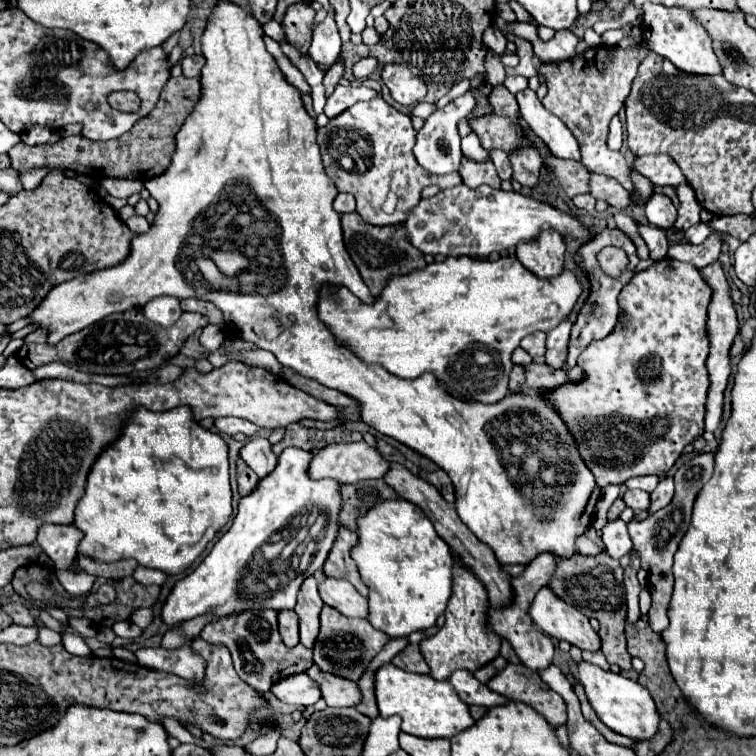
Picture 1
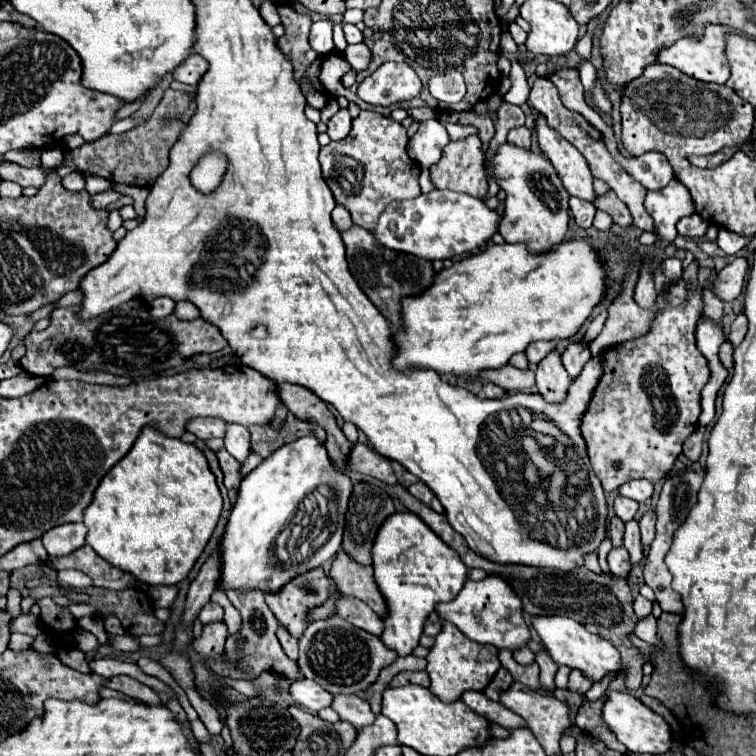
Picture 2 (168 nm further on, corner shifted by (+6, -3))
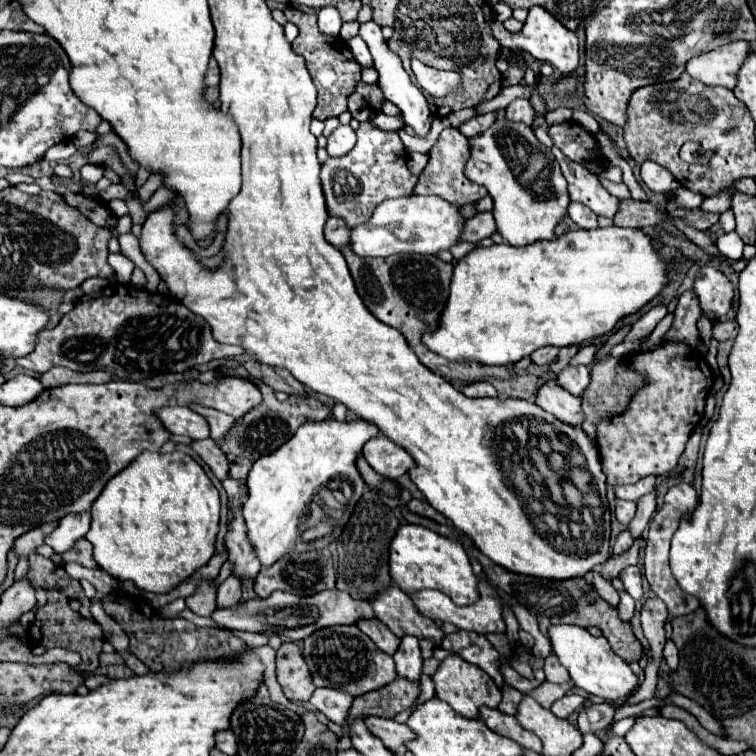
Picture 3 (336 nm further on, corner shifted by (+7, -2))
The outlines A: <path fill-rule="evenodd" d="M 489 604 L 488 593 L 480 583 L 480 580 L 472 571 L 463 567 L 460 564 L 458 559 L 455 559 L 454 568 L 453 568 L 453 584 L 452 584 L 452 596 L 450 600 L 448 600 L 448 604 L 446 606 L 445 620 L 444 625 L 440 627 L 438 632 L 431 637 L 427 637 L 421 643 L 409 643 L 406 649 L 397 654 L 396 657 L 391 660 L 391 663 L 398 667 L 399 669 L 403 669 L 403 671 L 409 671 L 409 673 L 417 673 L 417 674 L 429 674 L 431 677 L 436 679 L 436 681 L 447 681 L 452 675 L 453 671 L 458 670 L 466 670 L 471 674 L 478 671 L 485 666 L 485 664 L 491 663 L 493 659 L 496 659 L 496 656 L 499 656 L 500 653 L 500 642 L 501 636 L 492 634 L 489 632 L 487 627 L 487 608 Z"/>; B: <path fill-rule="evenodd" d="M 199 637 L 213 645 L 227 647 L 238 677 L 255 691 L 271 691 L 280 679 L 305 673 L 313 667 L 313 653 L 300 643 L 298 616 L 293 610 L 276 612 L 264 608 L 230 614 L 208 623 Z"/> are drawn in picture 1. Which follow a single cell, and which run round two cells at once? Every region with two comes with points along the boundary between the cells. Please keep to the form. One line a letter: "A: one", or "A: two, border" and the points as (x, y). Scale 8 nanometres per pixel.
A: two, border (419, 645), (420, 652), (430, 669), (429, 674)
B: two, border (278, 612), (277, 627), (281, 640), (290, 647), (299, 644)

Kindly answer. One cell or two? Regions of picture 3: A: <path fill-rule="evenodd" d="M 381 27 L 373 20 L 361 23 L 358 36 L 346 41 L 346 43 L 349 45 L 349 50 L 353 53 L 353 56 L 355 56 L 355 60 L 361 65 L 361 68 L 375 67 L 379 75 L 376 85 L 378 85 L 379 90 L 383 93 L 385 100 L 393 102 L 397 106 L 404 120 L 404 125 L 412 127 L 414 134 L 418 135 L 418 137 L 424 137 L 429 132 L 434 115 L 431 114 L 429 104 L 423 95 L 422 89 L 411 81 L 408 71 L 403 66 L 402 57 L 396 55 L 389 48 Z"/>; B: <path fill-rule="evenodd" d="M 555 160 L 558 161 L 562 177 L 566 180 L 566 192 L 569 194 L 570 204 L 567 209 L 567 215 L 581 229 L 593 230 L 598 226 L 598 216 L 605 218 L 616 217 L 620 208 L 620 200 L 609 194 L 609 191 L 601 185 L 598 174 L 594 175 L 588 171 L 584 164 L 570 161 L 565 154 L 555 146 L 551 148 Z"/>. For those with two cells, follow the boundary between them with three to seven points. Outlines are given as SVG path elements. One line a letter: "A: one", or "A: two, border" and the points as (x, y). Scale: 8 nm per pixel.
A: two, border (357, 36), (365, 43), (374, 66)
B: two, border (570, 203), (584, 204), (598, 215)

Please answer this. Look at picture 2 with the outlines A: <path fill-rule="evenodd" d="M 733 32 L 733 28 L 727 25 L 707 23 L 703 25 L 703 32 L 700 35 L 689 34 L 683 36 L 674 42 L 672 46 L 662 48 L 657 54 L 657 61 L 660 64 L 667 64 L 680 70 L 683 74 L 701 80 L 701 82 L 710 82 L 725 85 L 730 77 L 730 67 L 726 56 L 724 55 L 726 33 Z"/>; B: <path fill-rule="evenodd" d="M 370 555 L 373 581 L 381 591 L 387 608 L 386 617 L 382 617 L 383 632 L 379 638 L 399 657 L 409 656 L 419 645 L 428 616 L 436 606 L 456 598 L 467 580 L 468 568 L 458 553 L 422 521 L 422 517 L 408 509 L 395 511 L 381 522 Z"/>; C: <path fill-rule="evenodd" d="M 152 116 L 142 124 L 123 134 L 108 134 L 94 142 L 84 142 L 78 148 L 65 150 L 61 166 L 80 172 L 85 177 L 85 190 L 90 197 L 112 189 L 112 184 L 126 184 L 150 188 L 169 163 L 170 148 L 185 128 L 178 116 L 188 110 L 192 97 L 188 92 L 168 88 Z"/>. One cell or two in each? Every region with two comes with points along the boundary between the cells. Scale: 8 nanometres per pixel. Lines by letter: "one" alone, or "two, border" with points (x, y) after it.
A: one
B: one
C: two, border (84, 176), (100, 175), (113, 182)

